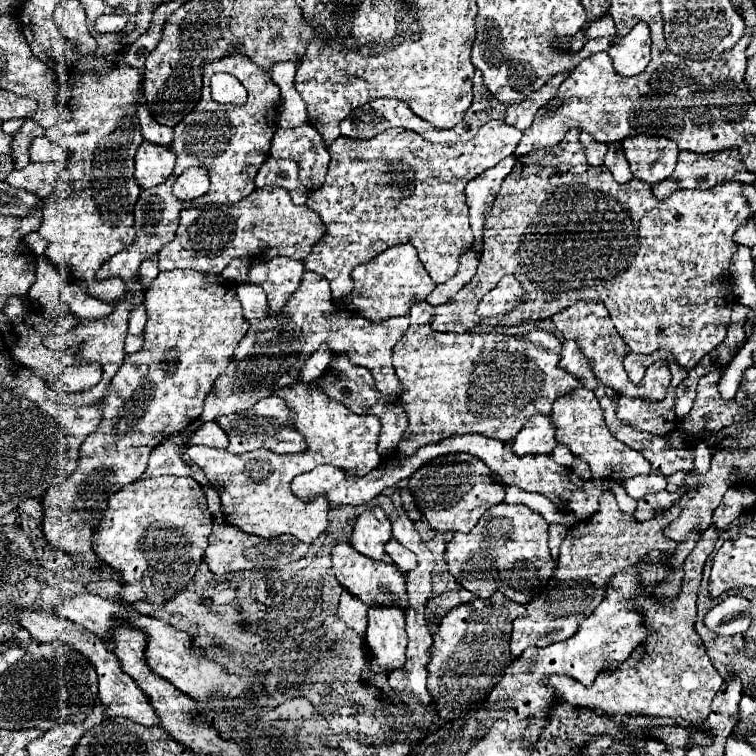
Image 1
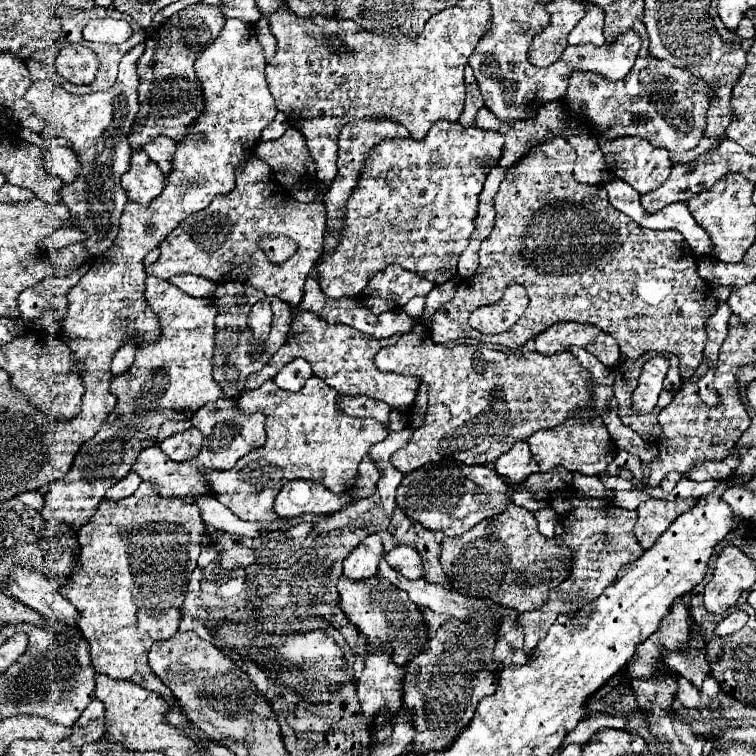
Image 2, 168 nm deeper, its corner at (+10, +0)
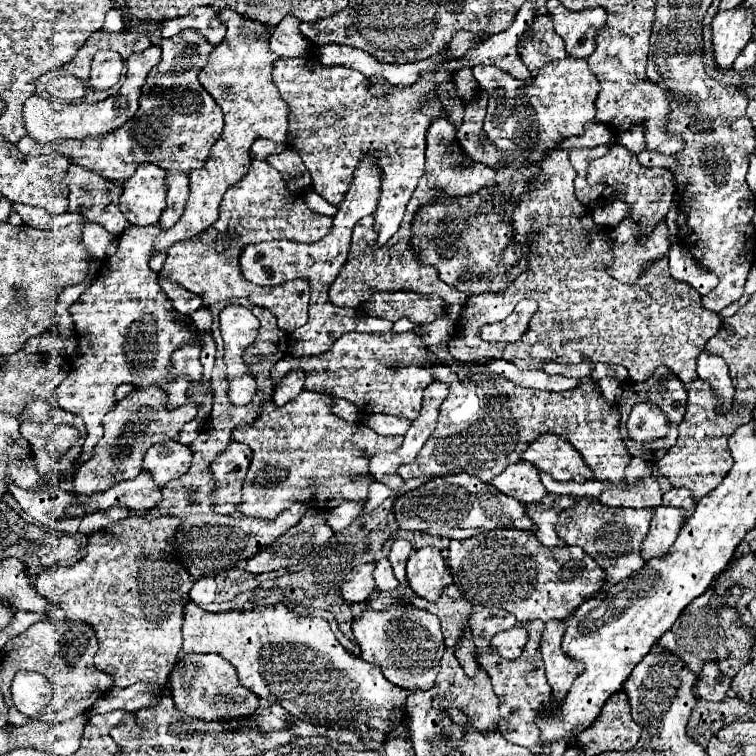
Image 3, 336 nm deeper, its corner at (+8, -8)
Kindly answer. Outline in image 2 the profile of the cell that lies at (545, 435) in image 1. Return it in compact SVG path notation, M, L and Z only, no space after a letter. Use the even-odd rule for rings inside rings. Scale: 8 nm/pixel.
M516 441L510 447L510 451L506 451L504 455L498 457L498 461L494 463L494 469L498 475L506 477L510 483L520 483L528 475L536 473L540 469L540 465L536 463L534 455L530 453L528 443Z

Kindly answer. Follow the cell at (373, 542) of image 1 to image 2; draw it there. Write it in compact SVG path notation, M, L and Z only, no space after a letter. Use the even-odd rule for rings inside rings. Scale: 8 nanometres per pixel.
M368 535L344 559L344 575L350 579L366 579L366 577L376 575L382 555L384 555L384 549L382 549L380 537Z

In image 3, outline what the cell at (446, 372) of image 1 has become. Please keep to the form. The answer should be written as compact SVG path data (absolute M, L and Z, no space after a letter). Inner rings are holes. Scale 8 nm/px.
M434 365L430 369L434 373L436 381L446 381L446 385L450 387L450 395L448 399L442 403L440 409L440 419L438 419L438 427L434 429L434 433L430 435L430 439L426 441L426 447L422 447L420 455L408 463L398 467L398 475L402 479L412 479L412 477L438 477L438 475L450 475L450 473L468 473L478 477L480 481L490 481L492 477L496 477L498 473L502 473L508 465L518 463L522 459L522 453L526 451L526 447L538 439L544 433L554 433L554 435L562 435L566 437L574 449L582 455L582 459L586 461L586 465L592 469L594 479L596 481L608 481L610 487L602 491L600 501L608 507L658 507L662 503L662 493L658 487L656 477L648 475L648 477L640 477L634 485L626 483L624 477L624 469L628 467L632 455L628 453L624 439L620 435L620 411L618 405L612 401L606 401L602 397L602 391L598 387L598 383L586 379L580 379L582 385L574 391L562 391L562 393L548 393L548 391L538 391L538 389L524 389L524 387L516 387L514 383L490 375L486 377L486 365L474 365L474 369L468 373L466 381L460 381L454 367L446 367L446 365Z

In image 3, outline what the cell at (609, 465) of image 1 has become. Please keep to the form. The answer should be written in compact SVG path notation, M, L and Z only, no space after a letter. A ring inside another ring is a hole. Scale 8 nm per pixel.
M558 435L538 437L522 453L522 459L536 465L544 473L550 473L558 481L570 481L576 475L592 479L590 469L584 465L584 459L578 455L578 451L574 451L572 443Z

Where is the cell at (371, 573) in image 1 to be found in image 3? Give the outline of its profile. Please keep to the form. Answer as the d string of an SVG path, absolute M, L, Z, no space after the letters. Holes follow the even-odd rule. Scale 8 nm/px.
M364 607L362 615L352 623L354 637L362 649L360 657L382 669L384 677L408 691L428 691L440 671L440 659L446 651L444 635L438 617L424 609L392 607L390 611L370 611Z

